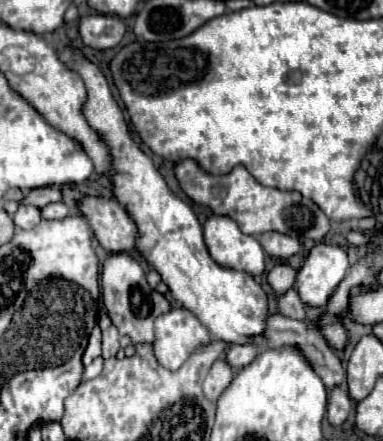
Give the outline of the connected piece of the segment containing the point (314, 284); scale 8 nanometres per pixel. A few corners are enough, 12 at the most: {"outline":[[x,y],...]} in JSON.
{"outline":[[317,243],[297,273],[303,303],[323,307],[349,269],[347,253]]}

